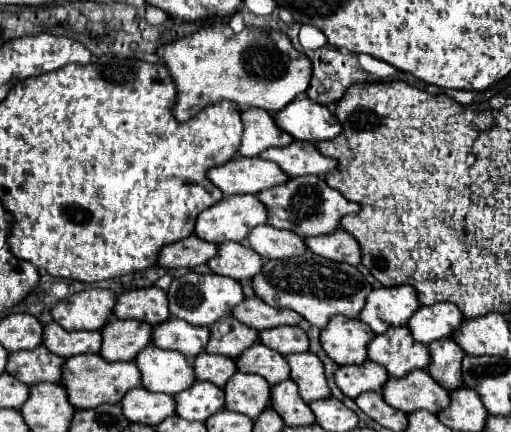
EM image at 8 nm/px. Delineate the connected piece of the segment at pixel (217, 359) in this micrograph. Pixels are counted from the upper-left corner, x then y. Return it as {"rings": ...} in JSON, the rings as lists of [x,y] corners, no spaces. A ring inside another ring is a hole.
{"rings":[[[199,354],[193,362],[193,368],[197,370],[197,380],[207,380],[219,388],[223,388],[229,378],[237,372],[235,360],[229,356],[215,356],[215,354]]]}

